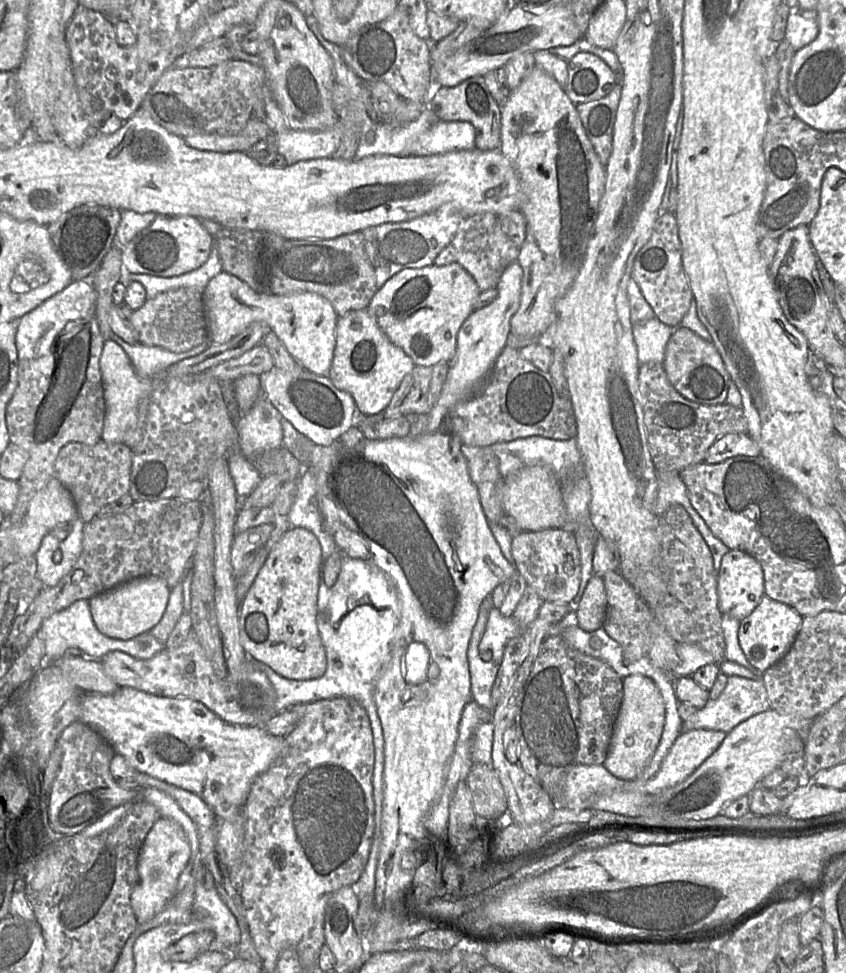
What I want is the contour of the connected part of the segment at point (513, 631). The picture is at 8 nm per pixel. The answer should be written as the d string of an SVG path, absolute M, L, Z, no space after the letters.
M492 608L478 646L479 655L486 650L492 650L493 655L504 655L508 641L521 634L522 631L523 629L513 616L505 617L499 609Z

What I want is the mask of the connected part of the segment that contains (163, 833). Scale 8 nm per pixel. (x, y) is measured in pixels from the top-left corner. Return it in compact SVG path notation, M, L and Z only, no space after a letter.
M160 817L148 832L138 855L139 881L131 893L131 906L138 923L143 923L161 912L177 893L177 882L191 849L183 828L170 818Z

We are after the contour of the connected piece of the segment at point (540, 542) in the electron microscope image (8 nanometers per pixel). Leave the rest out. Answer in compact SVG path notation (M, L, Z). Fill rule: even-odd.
M562 528L522 531L512 538L515 569L544 602L570 603L581 580L581 558L575 534Z

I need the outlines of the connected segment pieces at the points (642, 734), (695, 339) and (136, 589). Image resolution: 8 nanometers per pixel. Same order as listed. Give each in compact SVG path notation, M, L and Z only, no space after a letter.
M638 674L625 677L622 690L622 702L603 765L617 778L630 781L640 777L655 752L663 731L665 708L660 690L648 677Z
M678 326L666 346L663 366L671 385L686 399L705 405L725 403L731 378L713 342Z
M144 576L132 579L89 599L90 610L97 629L107 637L129 640L150 631L162 618L171 588L161 578Z

